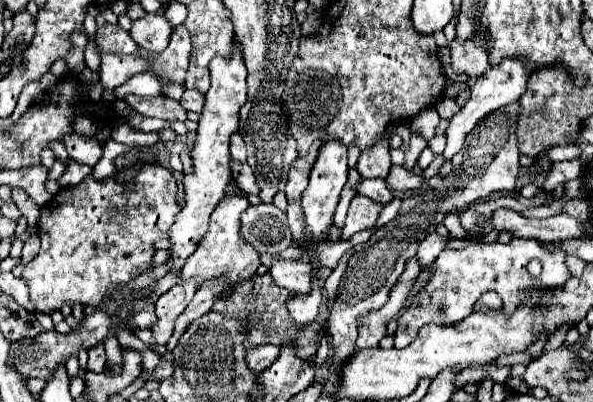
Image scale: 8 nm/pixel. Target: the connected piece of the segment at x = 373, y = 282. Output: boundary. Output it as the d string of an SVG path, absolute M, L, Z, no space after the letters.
M514 101L510 103L508 107L500 107L498 111L486 115L482 121L478 121L478 125L466 135L466 143L462 147L462 151L458 155L452 157L452 165L454 165L454 175L446 177L444 179L444 185L436 187L436 189L426 189L420 197L414 197L414 207L402 207L402 217L396 215L388 225L380 227L370 239L368 243L364 243L362 251L356 253L356 263L350 265L348 261L348 267L342 275L342 281L340 281L340 287L338 287L338 295L336 295L336 301L334 301L334 307L330 311L330 317L328 317L328 333L332 337L332 347L334 347L334 357L332 357L332 371L330 375L334 375L334 371L338 369L338 363L342 363L342 359L346 359L346 355L352 355L356 351L356 335L358 335L358 329L356 329L356 317L362 315L362 311L370 311L370 309L378 309L382 307L382 303L386 303L386 295L390 293L390 287L396 283L398 275L402 273L402 267L404 267L404 261L416 253L418 249L418 243L422 237L426 237L430 231L436 229L436 225L444 219L446 213L450 211L460 211L464 209L466 205L470 205L472 201L478 201L478 199L484 199L492 193L498 193L498 191L514 191L516 189L516 179L518 179L518 173L520 173L520 161L518 161L518 141L516 141L516 129L518 129L518 115L520 115L520 103Z

